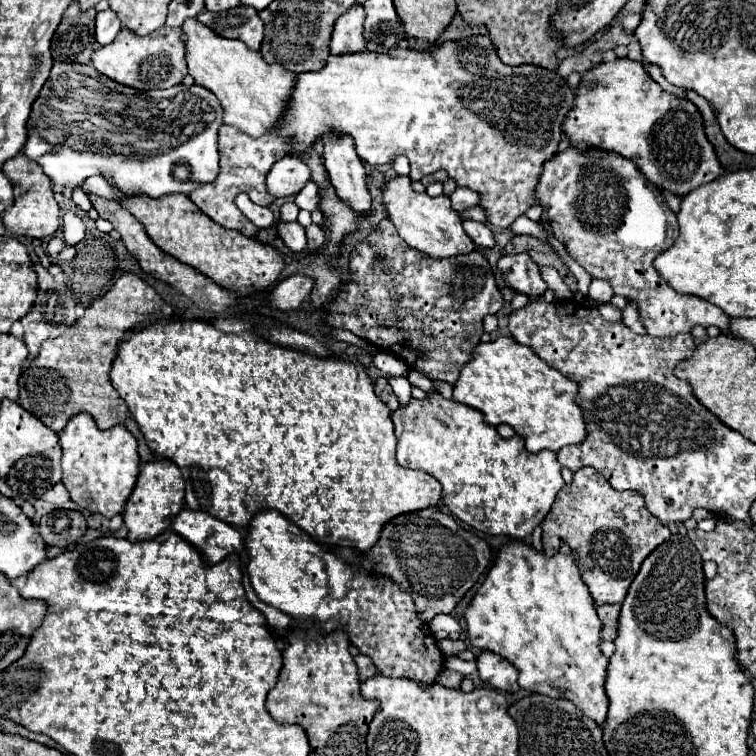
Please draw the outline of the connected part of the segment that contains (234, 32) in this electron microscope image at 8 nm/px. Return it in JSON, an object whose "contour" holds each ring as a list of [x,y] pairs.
{"contour":[[[238,7],[228,13],[212,13],[202,11],[196,19],[202,21],[202,25],[208,25],[214,33],[228,37],[228,39],[240,39],[250,49],[258,51],[262,37],[264,37],[264,25],[258,17],[258,11],[252,7]]]}

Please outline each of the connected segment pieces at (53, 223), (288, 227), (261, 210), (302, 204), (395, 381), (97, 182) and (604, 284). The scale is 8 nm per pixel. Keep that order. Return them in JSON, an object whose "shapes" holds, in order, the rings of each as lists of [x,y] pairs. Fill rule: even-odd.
{"shapes":[[[[22,153],[4,163],[4,175],[14,185],[14,203],[2,213],[2,223],[8,231],[26,237],[52,237],[60,225],[60,207],[52,193],[52,181],[44,175],[38,163],[30,161]]],[[[298,221],[292,223],[276,223],[276,233],[282,237],[282,241],[286,243],[288,249],[292,249],[294,253],[300,253],[306,249],[306,235],[304,235],[304,227],[298,225]]],[[[238,193],[236,201],[238,209],[256,225],[256,227],[270,227],[274,223],[274,213],[270,207],[260,207],[256,203],[252,203],[252,199],[248,197],[248,193]]],[[[308,181],[308,183],[304,185],[304,189],[296,195],[294,203],[296,203],[300,209],[306,209],[306,211],[316,209],[316,207],[318,207],[318,187],[316,187],[312,181]]],[[[396,375],[396,377],[389,378],[388,382],[390,383],[400,405],[408,404],[412,395],[411,385],[406,375],[402,375],[402,377],[400,377],[400,375]]],[[[100,175],[87,178],[81,185],[86,191],[104,199],[111,200],[119,195],[117,188]]],[[[592,279],[590,283],[590,289],[588,289],[588,297],[598,301],[598,303],[608,303],[612,299],[612,289],[608,287],[608,281],[602,281],[602,279]]]]}

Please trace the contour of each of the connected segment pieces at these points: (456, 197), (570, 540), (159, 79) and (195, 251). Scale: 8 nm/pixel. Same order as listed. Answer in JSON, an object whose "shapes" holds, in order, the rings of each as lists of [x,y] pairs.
{"shapes":[[[[458,187],[452,195],[450,195],[450,201],[452,201],[452,207],[462,213],[466,209],[472,209],[476,205],[480,205],[480,195],[468,187]]],[[[592,467],[578,469],[572,483],[562,487],[542,523],[542,531],[544,553],[552,555],[562,543],[570,545],[580,575],[598,605],[622,603],[644,557],[670,537],[668,527],[648,513],[642,495],[634,491],[614,491]]],[[[162,27],[144,37],[134,35],[128,29],[122,29],[110,45],[100,47],[92,53],[92,65],[102,75],[140,91],[166,89],[176,83],[182,83],[182,79],[188,73],[182,27]]],[[[140,193],[136,197],[120,197],[118,201],[144,225],[146,235],[154,241],[154,245],[158,245],[164,253],[176,257],[178,261],[198,269],[202,275],[210,277],[224,289],[244,295],[268,289],[276,283],[286,265],[282,253],[272,245],[244,237],[244,233],[240,231],[216,225],[186,195],[164,195],[154,199]]]]}

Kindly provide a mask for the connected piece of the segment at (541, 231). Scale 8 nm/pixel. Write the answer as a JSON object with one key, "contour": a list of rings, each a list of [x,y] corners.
{"contour":[[[520,215],[520,217],[510,225],[510,229],[512,229],[514,233],[518,233],[518,235],[520,235],[520,233],[528,233],[528,235],[540,239],[540,241],[550,243],[550,241],[548,241],[548,233],[546,233],[546,229],[544,229],[540,223],[530,221],[526,215]]]}

